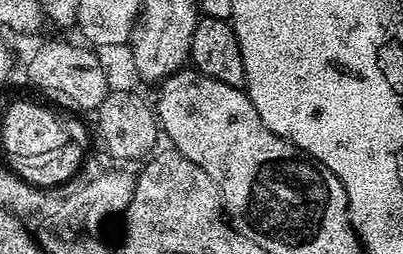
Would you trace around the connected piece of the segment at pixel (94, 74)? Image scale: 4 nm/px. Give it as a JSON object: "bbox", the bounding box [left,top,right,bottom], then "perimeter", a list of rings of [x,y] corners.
{"bbox":[28,39,110,113],"perimeter":[[[52,39],[49,43],[42,44],[28,59],[29,81],[40,91],[53,91],[51,102],[57,108],[69,107],[72,111],[92,113],[108,96],[110,84],[108,75],[96,56],[99,54],[87,46],[84,47],[79,47],[76,43],[67,43],[64,39]]]}

